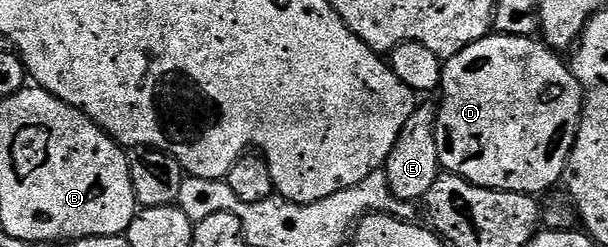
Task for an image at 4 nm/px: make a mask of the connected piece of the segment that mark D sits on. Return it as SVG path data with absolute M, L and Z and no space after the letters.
M488 34L485 38L465 46L465 50L461 50L456 56L446 57L441 85L443 101L437 104L435 117L435 137L440 169L444 173L459 176L462 180L468 180L470 184L476 184L482 188L492 188L498 192L516 192L522 196L538 197L539 192L549 191L555 183L558 185L567 170L567 159L575 145L579 123L583 120L583 87L580 86L572 65L568 61L566 64L559 56L562 55L556 49L547 47L546 43L539 38Z

